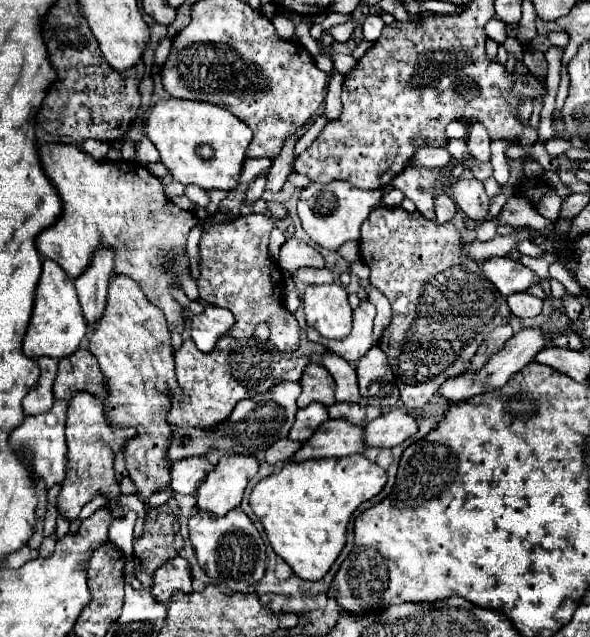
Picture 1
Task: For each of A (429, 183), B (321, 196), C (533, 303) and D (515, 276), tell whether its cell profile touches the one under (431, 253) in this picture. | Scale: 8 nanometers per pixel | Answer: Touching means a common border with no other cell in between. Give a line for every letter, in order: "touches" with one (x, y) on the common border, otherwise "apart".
A: touches (424, 216)
B: touches (365, 219)
C: touches (508, 305)
D: touches (490, 281)

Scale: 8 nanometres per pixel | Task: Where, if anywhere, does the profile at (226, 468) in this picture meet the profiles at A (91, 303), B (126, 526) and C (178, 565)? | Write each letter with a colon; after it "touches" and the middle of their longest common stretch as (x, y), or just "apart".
A: apart
B: apart
C: apart

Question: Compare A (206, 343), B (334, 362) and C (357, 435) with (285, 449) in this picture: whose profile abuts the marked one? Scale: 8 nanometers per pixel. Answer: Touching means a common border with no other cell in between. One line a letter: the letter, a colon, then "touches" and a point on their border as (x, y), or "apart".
A: apart
B: apart
C: touches (297, 451)

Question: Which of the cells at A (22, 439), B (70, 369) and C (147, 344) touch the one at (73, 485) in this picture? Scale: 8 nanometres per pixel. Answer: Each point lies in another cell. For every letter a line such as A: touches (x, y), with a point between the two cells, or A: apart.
A: touches (66, 444)
B: touches (88, 393)
C: touches (119, 425)

